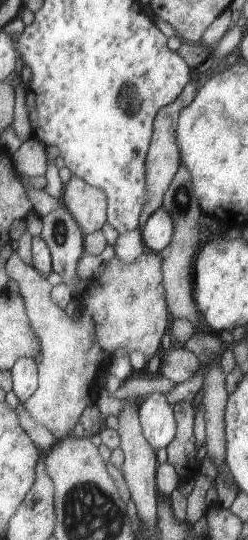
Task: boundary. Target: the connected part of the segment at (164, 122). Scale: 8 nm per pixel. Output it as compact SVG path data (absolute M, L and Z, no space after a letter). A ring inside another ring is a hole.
M193 79L181 92L179 98L172 103L166 104L161 111L158 112L158 116L154 122L154 138L150 146L150 152L147 159L147 172L148 172L148 200L144 206L142 212L143 220L142 224L145 224L146 220L159 208L163 206L164 196L167 190L171 186L171 181L174 179L175 174L182 165L182 154L180 144L178 141L178 126L180 123L180 117L182 116L182 110L187 108L194 102L195 97L198 95L197 83Z

